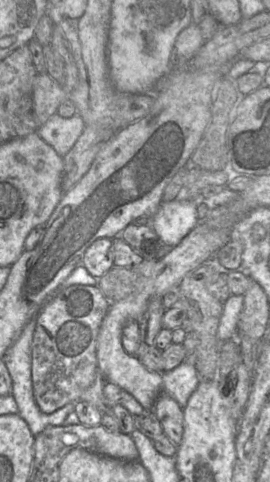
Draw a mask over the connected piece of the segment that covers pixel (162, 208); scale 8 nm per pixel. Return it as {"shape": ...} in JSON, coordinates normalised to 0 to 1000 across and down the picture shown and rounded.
{"shape":[[[644,413],[596,421],[559,452],[556,469],[604,506],[648,512],[733,463],[730,421]]]}

